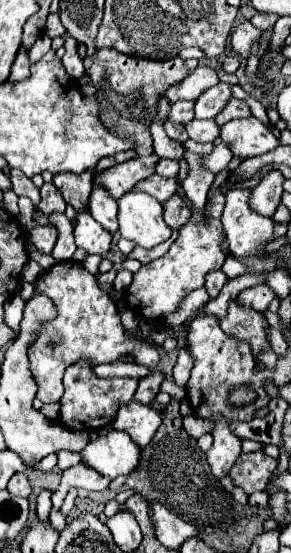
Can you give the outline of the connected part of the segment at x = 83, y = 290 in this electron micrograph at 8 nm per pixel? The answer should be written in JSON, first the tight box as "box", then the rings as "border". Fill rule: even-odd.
{"box":[29,261,159,403],"border":[[[79,261],[55,263],[37,279],[35,291],[49,295],[57,307],[57,319],[45,325],[39,333],[39,339],[29,347],[29,363],[39,387],[37,397],[43,403],[57,403],[61,399],[63,373],[71,363],[79,359],[89,359],[93,365],[99,365],[111,363],[119,357],[131,357],[133,363],[145,365],[149,369],[159,365],[157,349],[141,343],[139,339],[127,337],[117,313],[117,305]]]}

